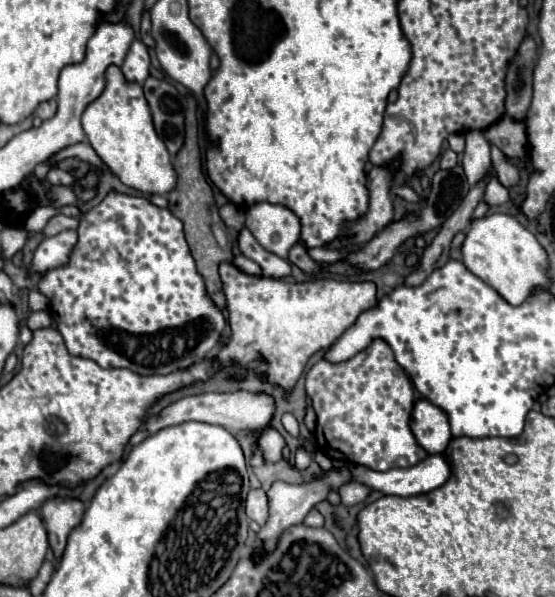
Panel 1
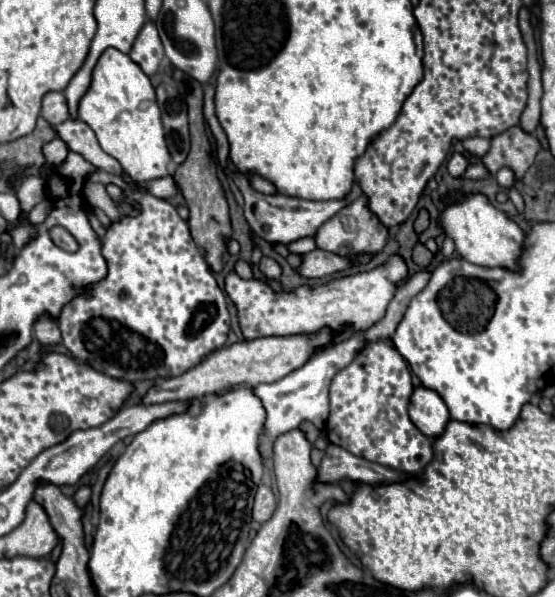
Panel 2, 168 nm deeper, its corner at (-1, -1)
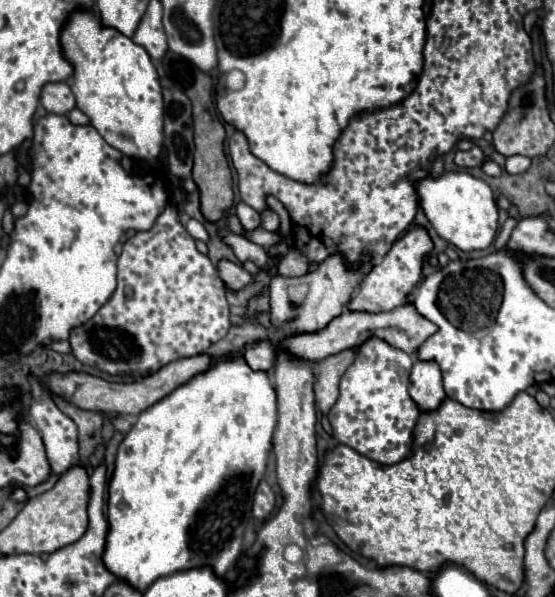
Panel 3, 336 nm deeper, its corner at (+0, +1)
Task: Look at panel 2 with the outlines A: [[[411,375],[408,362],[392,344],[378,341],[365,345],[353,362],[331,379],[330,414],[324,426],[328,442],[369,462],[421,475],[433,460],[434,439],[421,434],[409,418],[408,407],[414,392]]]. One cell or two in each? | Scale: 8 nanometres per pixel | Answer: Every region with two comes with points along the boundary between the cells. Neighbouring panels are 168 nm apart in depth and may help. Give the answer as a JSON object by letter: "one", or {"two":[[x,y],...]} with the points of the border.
{"A":"one"}

